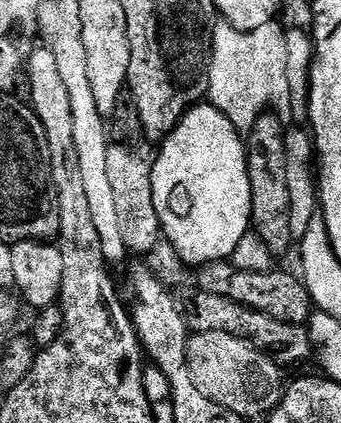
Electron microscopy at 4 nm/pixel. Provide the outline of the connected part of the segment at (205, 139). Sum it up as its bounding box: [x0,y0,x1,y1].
[151,103,252,267]

